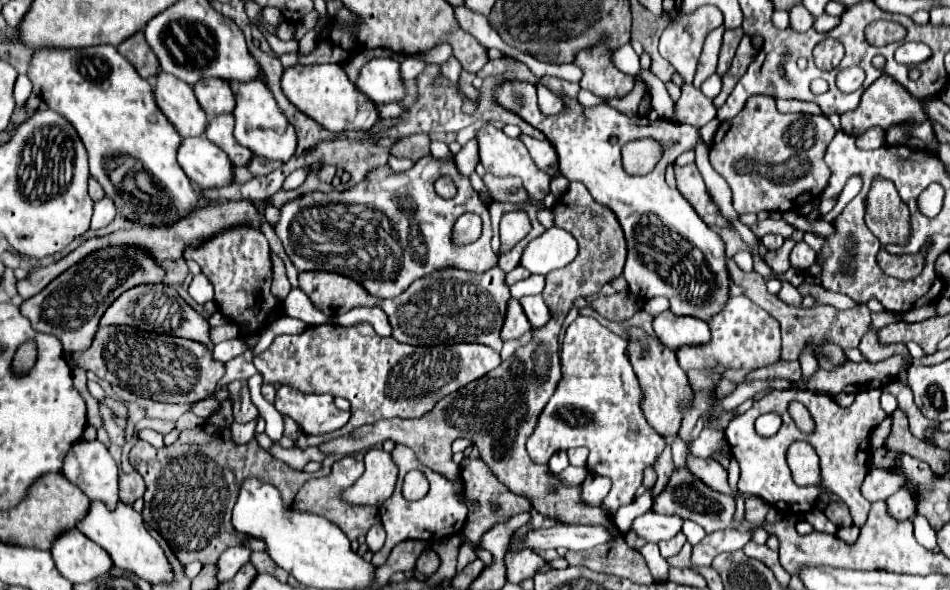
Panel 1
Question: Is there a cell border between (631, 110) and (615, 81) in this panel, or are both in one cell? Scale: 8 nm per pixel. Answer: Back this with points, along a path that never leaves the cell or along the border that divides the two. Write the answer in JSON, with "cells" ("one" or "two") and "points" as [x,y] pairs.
{"cells":"two","points":[[606,99],[624,98],[627,94],[632,92],[636,84],[636,78],[634,75]]}

